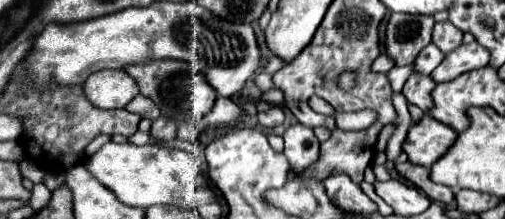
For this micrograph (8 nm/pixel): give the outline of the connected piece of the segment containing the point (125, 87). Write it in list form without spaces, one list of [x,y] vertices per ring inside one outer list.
[[[124,69],[96,71],[86,79],[84,95],[98,109],[122,109],[138,95],[138,85]]]

